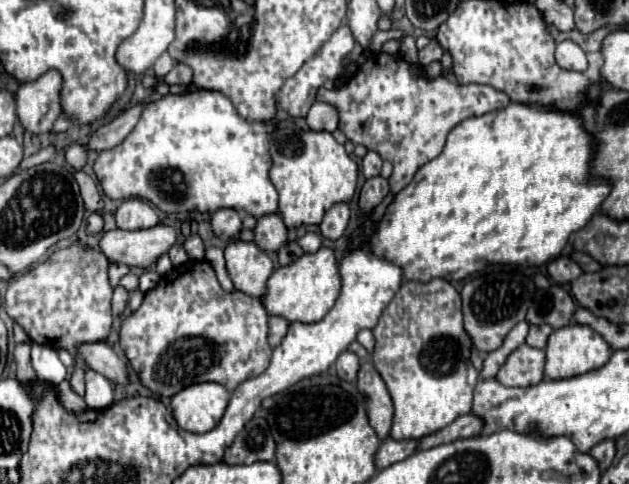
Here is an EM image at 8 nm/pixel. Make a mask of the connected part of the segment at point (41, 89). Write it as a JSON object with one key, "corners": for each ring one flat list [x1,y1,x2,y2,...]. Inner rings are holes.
{"corners":[[49,70,41,78,19,86,19,90,17,90,17,118,19,118,19,122,21,122,21,126,25,130,29,130,33,134,39,134,39,124,45,118,45,114,51,108,59,108,59,112,61,112,61,106,59,106,59,90,61,90,61,74,55,72,55,70]]}

